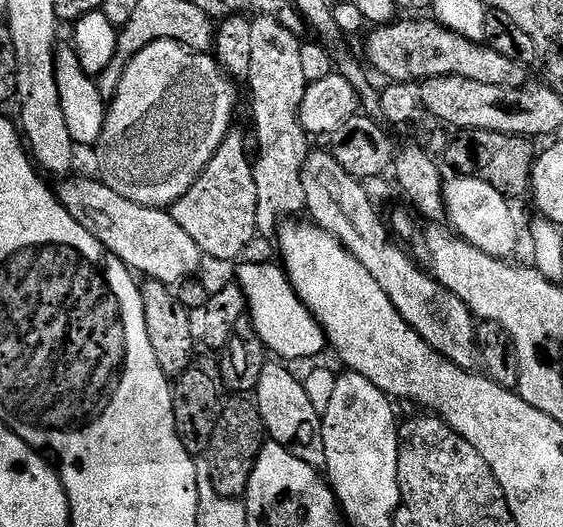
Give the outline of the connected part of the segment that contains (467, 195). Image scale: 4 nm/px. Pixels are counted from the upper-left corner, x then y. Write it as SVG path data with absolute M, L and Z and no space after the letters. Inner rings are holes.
M452 175L442 185L443 202L446 208L446 219L450 227L477 250L507 260L519 248L519 228L515 225L515 212L511 209L512 201L503 196L489 182L481 182L476 176Z

